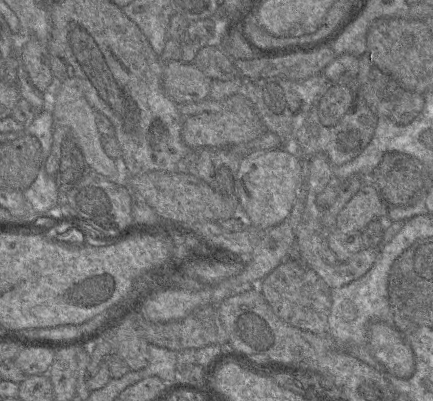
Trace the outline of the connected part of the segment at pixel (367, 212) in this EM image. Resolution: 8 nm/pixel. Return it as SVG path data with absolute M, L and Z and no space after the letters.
M365 181L338 214L335 229L361 232L373 220L384 219L386 222L386 212L387 205L376 186Z

